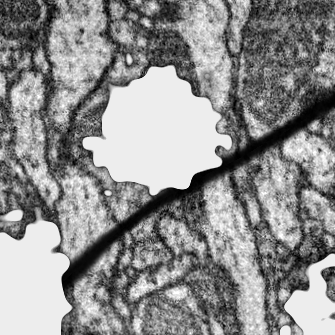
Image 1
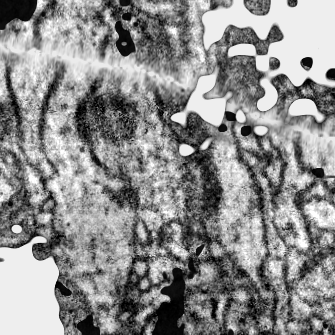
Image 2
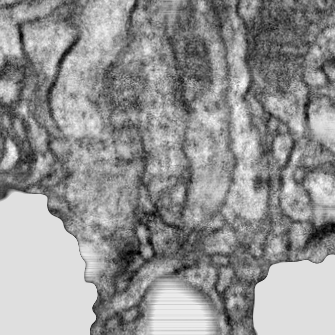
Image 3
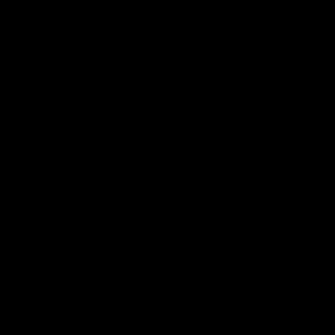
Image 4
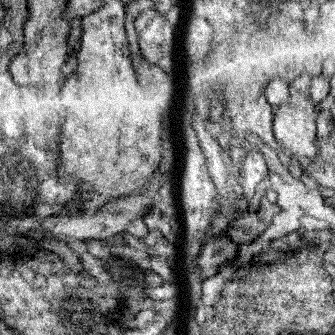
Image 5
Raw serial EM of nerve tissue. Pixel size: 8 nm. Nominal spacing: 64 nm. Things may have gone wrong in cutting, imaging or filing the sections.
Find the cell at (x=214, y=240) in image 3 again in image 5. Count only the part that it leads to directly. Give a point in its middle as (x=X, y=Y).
(x=218, y=252)

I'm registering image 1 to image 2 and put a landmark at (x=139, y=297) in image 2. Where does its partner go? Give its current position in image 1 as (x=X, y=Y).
(x=124, y=281)

